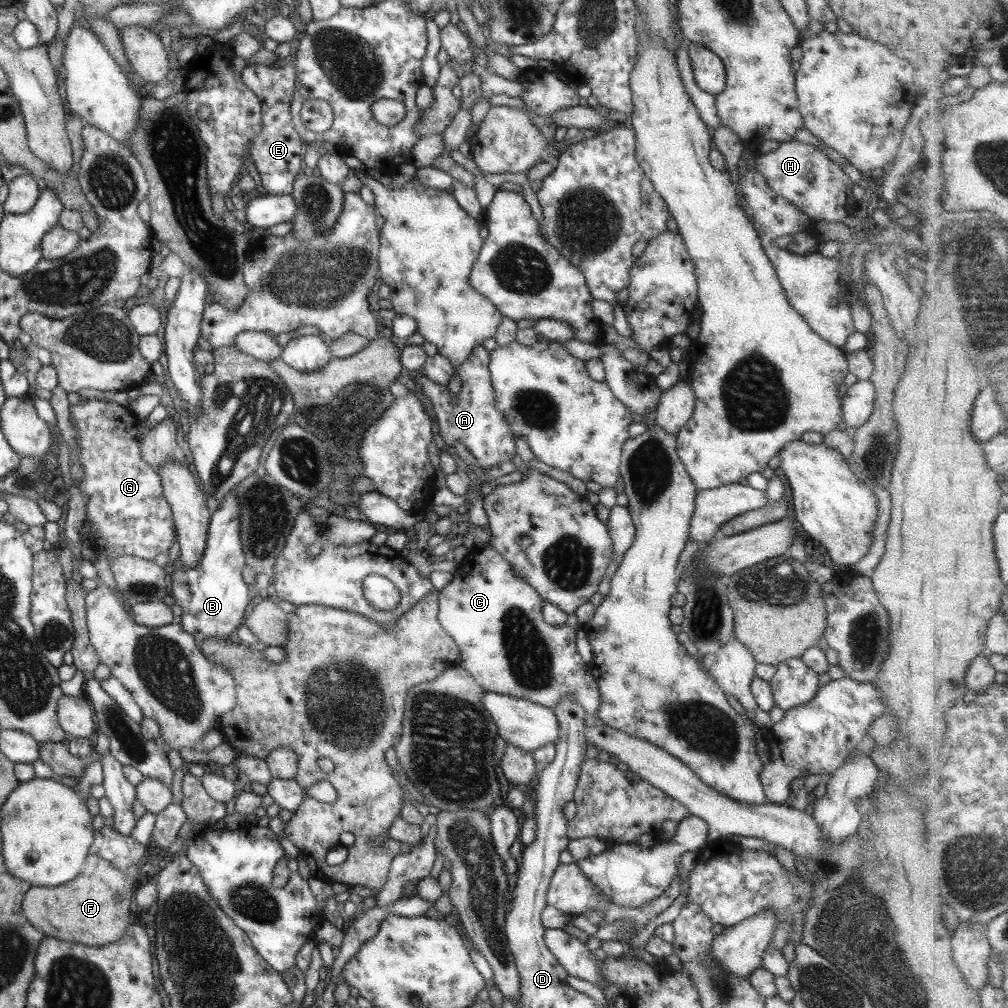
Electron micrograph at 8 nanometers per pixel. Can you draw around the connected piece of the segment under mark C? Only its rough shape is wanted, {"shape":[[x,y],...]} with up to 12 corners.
{"shape":[[489,544],[438,581],[437,621],[482,690],[597,718],[576,629]]}

